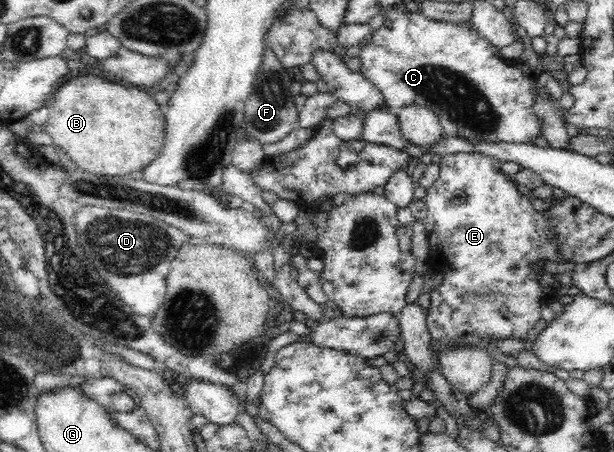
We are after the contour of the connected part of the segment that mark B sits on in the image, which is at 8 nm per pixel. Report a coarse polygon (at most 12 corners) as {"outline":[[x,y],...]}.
{"outline":[[87,73],[46,105],[46,133],[78,169],[143,171],[164,110]]}

